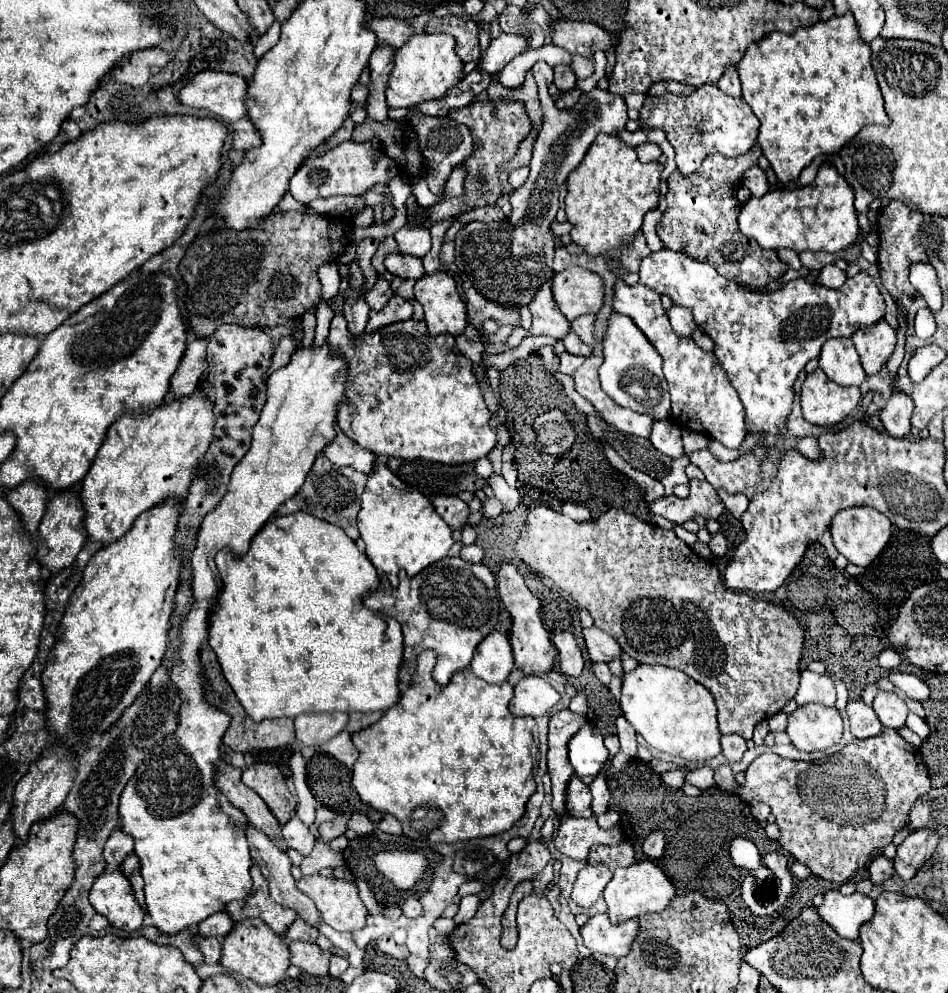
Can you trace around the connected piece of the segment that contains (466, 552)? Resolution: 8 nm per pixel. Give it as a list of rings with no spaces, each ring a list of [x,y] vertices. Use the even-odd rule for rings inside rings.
[[[476,544],[462,546],[462,550],[460,550],[460,558],[466,560],[466,562],[482,562],[482,550],[480,550]]]

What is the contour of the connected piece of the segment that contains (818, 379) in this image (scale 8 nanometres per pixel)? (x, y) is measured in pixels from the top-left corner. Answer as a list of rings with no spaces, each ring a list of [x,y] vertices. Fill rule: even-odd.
[[[816,368],[802,382],[802,414],[814,426],[842,422],[860,402],[858,386],[838,386]]]

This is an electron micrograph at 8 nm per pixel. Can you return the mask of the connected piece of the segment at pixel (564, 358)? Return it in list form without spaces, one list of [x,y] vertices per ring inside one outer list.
[[[562,352],[560,354],[560,372],[562,374],[574,374],[574,370],[584,362],[584,358],[580,356],[574,356],[574,354],[568,354],[568,352]]]

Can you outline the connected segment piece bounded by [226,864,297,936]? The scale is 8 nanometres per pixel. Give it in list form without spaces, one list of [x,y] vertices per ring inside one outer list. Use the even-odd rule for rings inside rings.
[[[256,864],[250,868],[250,876],[254,880],[254,888],[252,888],[250,896],[228,904],[226,912],[230,914],[230,918],[234,922],[242,922],[246,918],[262,918],[278,936],[282,936],[286,932],[286,928],[297,918],[296,912],[276,904],[270,898],[268,882],[260,874],[260,868],[256,868]]]

